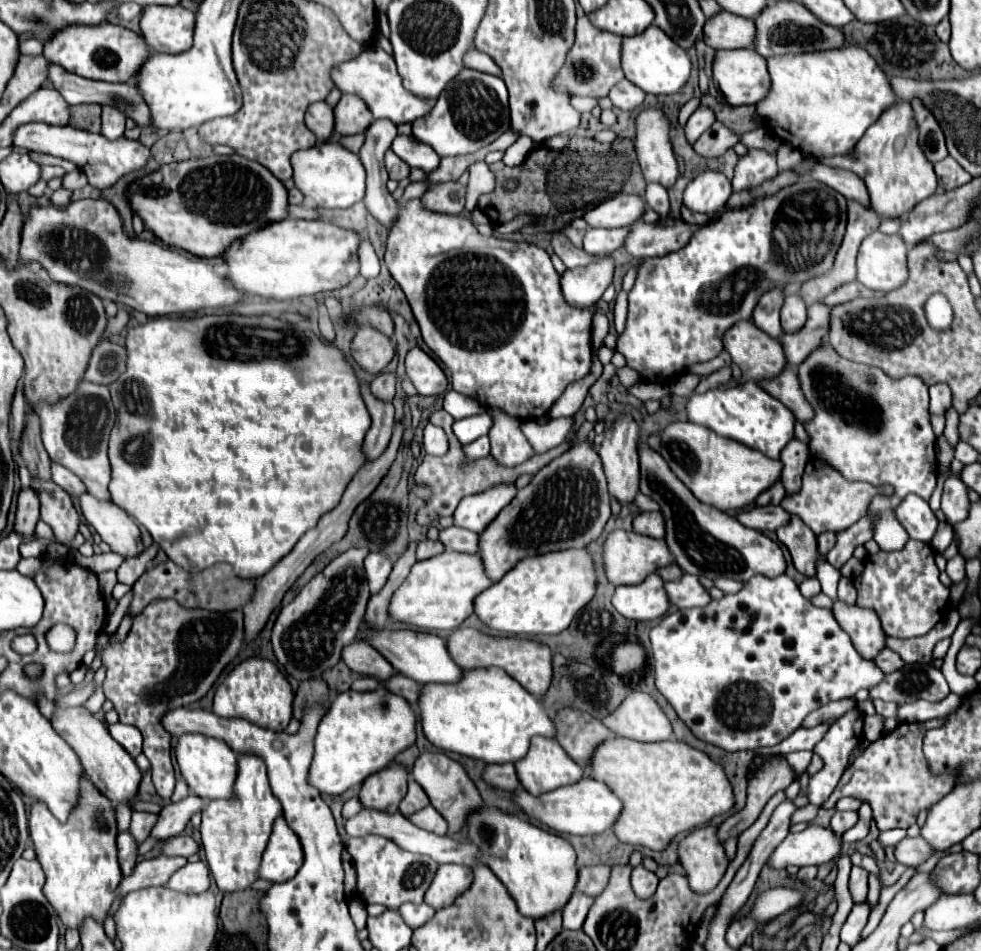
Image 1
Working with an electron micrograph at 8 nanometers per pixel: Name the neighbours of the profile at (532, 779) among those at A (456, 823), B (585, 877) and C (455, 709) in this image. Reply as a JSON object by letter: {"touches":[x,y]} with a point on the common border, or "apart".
{"A":"apart","B":"apart","C":{"touches":[531,741]}}

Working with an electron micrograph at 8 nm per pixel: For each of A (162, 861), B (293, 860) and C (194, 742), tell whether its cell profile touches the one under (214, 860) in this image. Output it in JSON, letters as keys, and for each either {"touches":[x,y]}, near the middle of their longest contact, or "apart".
{"A":"apart","B":{"touches":[266,845]},"C":{"touches":[233,785]}}

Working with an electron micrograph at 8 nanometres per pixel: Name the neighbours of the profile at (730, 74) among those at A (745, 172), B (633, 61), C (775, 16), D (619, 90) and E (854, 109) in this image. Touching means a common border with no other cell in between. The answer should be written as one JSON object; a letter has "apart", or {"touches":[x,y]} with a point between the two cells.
{"A":"apart","B":"apart","C":{"touches":[759,54]},"D":"apart","E":{"touches":[769,86]}}

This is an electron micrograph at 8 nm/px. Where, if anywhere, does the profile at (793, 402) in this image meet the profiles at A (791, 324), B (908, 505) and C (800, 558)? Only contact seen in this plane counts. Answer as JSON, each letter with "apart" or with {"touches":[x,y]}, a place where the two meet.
{"A":"apart","B":"apart","C":"apart"}

